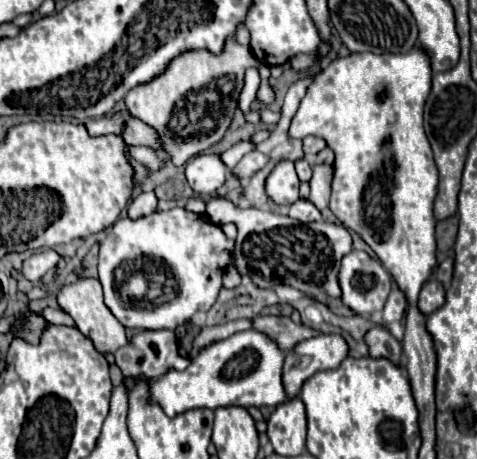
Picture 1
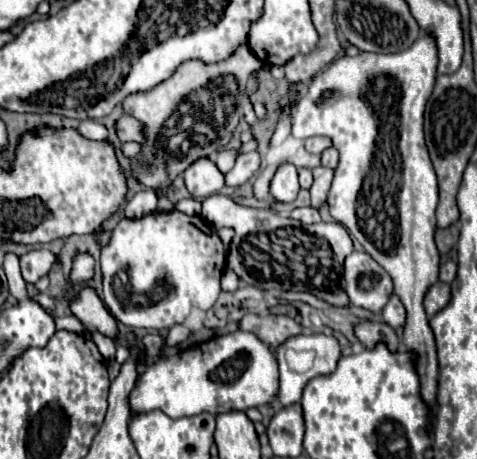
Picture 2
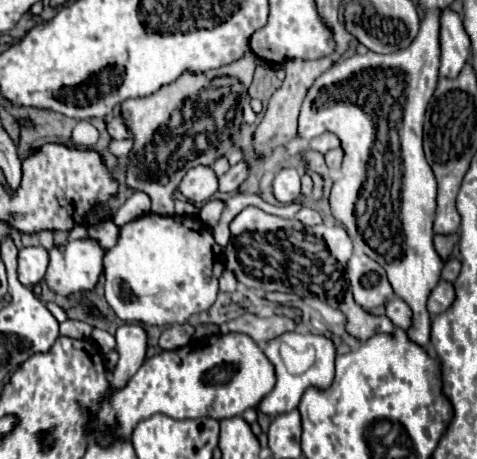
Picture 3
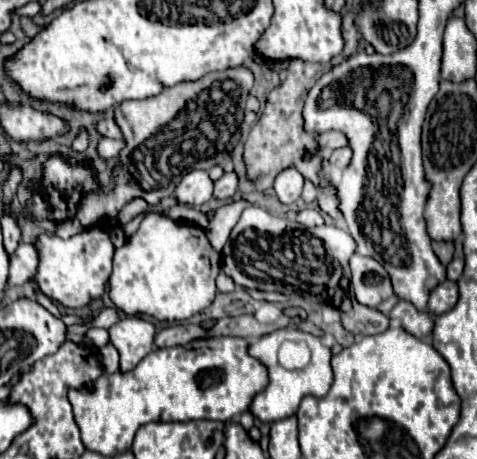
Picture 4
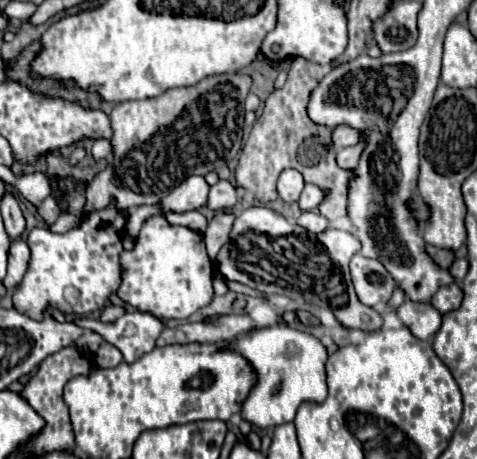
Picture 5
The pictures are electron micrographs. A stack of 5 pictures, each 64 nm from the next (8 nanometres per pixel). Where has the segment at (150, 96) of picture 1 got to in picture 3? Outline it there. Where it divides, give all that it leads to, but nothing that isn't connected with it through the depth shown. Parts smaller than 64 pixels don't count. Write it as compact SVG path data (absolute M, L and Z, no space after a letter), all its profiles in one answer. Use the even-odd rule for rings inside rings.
M244 52L242 58L224 64L206 72L182 72L178 80L162 86L158 92L144 98L130 98L122 102L122 118L134 134L134 148L130 152L128 166L128 184L136 190L146 192L152 198L152 210L162 216L174 214L172 192L180 184L182 176L194 168L196 164L212 164L218 156L226 154L232 148L232 136L240 132L242 124L242 106L248 96L248 86L252 82L252 74L260 60L252 52Z

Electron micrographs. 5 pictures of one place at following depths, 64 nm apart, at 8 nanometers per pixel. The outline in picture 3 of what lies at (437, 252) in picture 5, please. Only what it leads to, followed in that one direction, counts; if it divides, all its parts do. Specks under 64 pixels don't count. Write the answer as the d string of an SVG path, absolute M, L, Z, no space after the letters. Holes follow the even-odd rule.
M436 234L434 236L434 246L436 246L436 252L440 254L442 260L446 260L450 256L450 252L452 252L456 242L458 242L458 234L448 234L448 236Z

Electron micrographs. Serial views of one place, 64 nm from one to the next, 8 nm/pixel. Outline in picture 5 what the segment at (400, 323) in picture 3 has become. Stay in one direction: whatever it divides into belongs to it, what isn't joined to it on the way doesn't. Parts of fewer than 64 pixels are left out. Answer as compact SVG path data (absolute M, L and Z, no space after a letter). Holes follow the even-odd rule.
M404 300L404 304L396 308L396 314L404 322L404 326L420 340L428 340L430 336L434 336L442 320L442 314L436 312L436 308L432 308L428 302L418 304L412 300Z

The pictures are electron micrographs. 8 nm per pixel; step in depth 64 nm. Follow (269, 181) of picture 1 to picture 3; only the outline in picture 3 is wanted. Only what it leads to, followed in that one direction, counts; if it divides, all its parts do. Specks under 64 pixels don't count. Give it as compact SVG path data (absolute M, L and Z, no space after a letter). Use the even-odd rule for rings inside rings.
M282 168L274 178L274 196L282 204L290 204L300 196L300 176L296 168Z

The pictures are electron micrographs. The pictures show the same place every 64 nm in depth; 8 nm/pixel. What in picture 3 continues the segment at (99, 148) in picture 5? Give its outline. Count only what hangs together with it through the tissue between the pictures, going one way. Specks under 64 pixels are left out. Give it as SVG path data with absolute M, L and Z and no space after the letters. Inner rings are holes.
M112 140L112 142L110 142L110 150L112 150L118 158L126 158L126 156L130 154L130 150L132 150L132 140L120 140L120 142Z

